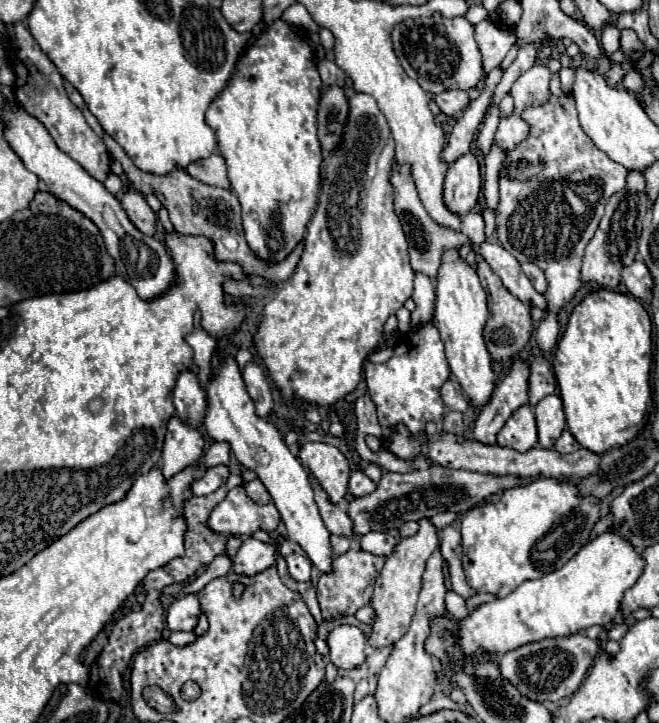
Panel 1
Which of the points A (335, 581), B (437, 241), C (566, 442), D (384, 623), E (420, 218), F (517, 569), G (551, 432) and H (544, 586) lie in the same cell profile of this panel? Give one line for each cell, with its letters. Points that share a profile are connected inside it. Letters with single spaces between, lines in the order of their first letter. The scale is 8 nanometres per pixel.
A
B E
C
D
F
G
H

